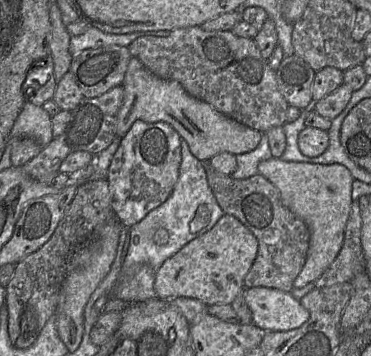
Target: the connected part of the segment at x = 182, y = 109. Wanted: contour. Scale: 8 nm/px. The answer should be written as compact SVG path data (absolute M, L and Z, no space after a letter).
M135 57L130 58L121 85L124 97L116 127L116 136L120 139L137 120L147 123L165 122L187 142L191 153L198 160L208 162L213 156L223 152L234 155L250 152L258 146L262 134L265 134L223 115L208 103L192 97L177 81L156 77Z

